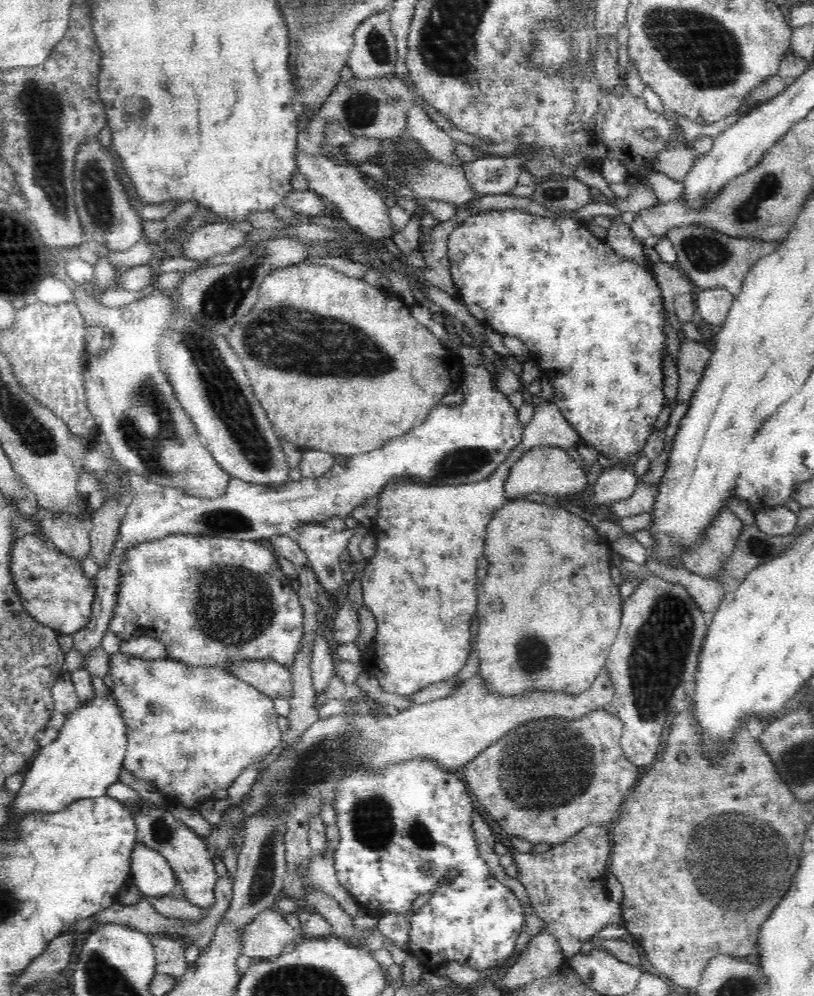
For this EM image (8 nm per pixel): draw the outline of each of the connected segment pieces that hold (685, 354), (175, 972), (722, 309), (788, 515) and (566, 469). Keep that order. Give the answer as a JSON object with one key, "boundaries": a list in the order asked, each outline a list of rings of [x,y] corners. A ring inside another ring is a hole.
{"boundaries":[[[[688,338],[680,342],[677,361],[680,382],[677,388],[676,403],[688,403],[692,400],[698,384],[706,373],[712,354],[713,352],[704,344],[688,340]]],[[[148,934],[148,937],[156,953],[156,972],[182,978],[188,968],[182,942],[162,934]]],[[[725,288],[701,289],[695,293],[697,321],[710,325],[722,325],[735,297]]],[[[784,505],[764,507],[751,516],[756,528],[768,536],[788,536],[795,532],[797,513]]],[[[536,446],[524,451],[510,468],[505,484],[505,496],[508,500],[522,499],[533,492],[548,496],[566,496],[580,492],[587,486],[586,470],[564,449],[554,446]]]]}

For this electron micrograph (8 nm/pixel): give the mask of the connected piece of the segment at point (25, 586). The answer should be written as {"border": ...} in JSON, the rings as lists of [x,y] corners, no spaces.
{"border":[[[17,535],[11,542],[9,575],[22,606],[38,623],[53,628],[58,634],[73,636],[88,624],[96,590],[95,582],[85,575],[82,563],[68,558],[57,548],[49,548],[37,535]]]}

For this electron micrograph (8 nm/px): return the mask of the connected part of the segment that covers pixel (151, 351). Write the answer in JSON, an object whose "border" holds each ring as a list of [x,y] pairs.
{"border":[[[73,286],[78,298],[77,306],[86,324],[99,324],[106,330],[112,330],[112,348],[102,356],[80,356],[82,361],[83,395],[86,399],[91,418],[94,419],[94,441],[106,444],[115,462],[121,468],[131,470],[146,480],[164,488],[175,488],[184,496],[214,500],[228,492],[232,477],[214,460],[214,457],[199,439],[195,426],[187,418],[174,398],[174,391],[166,375],[158,369],[155,356],[156,342],[166,332],[166,321],[174,314],[175,302],[168,291],[153,287],[146,292],[146,298],[137,300],[120,308],[102,306],[86,287]]]}

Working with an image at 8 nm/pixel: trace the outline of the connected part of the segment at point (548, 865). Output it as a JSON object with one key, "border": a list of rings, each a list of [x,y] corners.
{"border":[[[613,821],[609,826],[607,824],[588,824],[586,828],[582,828],[574,836],[571,836],[566,842],[560,845],[554,845],[548,852],[536,852],[536,854],[524,854],[518,852],[512,844],[511,836],[499,838],[508,853],[514,856],[514,862],[518,864],[516,881],[525,888],[527,894],[527,906],[532,910],[536,917],[544,923],[546,933],[556,938],[563,950],[563,958],[568,961],[574,956],[579,956],[581,946],[585,942],[589,942],[593,937],[605,928],[608,924],[622,926],[622,913],[619,911],[619,903],[612,902],[605,893],[603,885],[603,876],[608,869],[606,864],[611,854],[612,844],[612,827],[615,825]]]}

